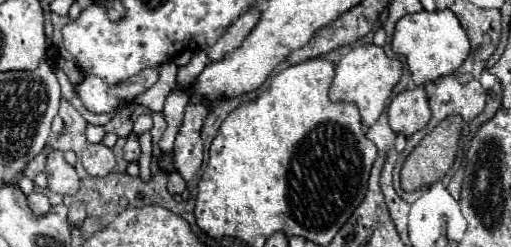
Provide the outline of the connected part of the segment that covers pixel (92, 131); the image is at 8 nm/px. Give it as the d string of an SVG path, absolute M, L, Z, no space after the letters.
M90 124L87 126L85 132L88 142L93 144L101 143L101 140L103 140L105 134L106 132L102 128L102 126L96 126Z

